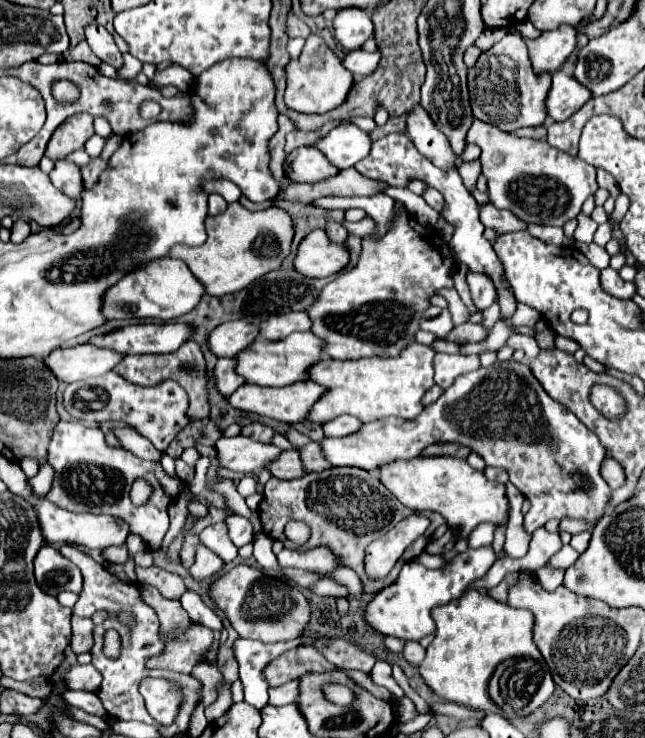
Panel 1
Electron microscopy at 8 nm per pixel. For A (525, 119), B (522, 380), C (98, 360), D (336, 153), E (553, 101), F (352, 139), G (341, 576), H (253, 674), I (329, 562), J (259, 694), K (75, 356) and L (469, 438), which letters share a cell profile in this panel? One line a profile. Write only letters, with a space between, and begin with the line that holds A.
A
B L
C K
D F
E
G
H J
I

